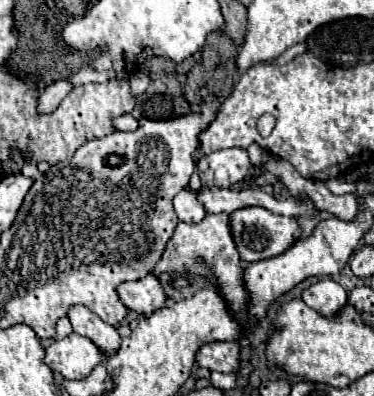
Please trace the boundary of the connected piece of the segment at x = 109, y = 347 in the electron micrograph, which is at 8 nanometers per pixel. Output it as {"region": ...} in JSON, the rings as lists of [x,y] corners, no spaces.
{"region":[[[73,305],[69,309],[67,317],[73,325],[73,331],[89,337],[93,343],[97,343],[97,347],[101,347],[101,351],[105,351],[105,355],[115,353],[117,347],[121,345],[121,337],[117,333],[117,329],[113,325],[105,323],[99,315],[95,315],[87,307]]]}

